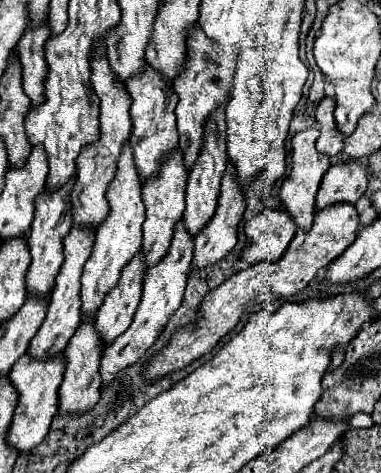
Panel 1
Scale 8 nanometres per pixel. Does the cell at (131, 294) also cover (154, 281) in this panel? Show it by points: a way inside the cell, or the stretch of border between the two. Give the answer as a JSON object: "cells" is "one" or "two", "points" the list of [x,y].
{"cells":"two","points":[[106,345],[111,344],[117,336],[123,334],[131,325],[133,316],[141,303],[143,278],[146,274],[146,269]]}

